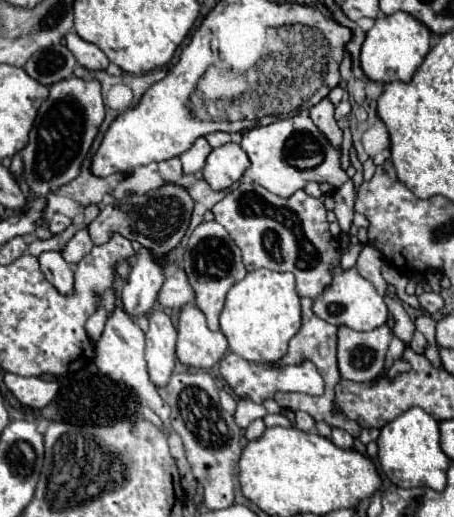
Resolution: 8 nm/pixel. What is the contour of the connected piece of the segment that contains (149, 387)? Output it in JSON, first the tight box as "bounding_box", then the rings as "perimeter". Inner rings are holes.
{"bounding_box":[93,309,169,425],"perimeter":[[[117,309],[107,319],[105,331],[103,331],[101,339],[95,343],[95,349],[97,349],[97,357],[93,359],[93,363],[99,367],[99,371],[105,373],[107,377],[111,377],[113,381],[131,385],[135,389],[135,393],[165,421],[165,425],[169,425],[169,405],[159,397],[155,385],[149,379],[149,373],[147,373],[147,361],[145,361],[145,355],[143,355],[145,335],[139,329],[139,325],[133,323],[133,319],[123,309]]]}

